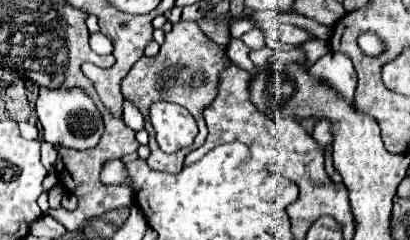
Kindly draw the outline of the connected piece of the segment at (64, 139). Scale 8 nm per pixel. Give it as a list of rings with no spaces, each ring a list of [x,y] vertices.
[[[40,88],[40,96],[36,100],[36,114],[42,122],[44,140],[52,146],[66,146],[74,150],[88,150],[94,148],[104,132],[104,124],[100,120],[100,114],[92,102],[92,98],[86,96],[86,92],[74,88],[74,90],[50,90]]]

